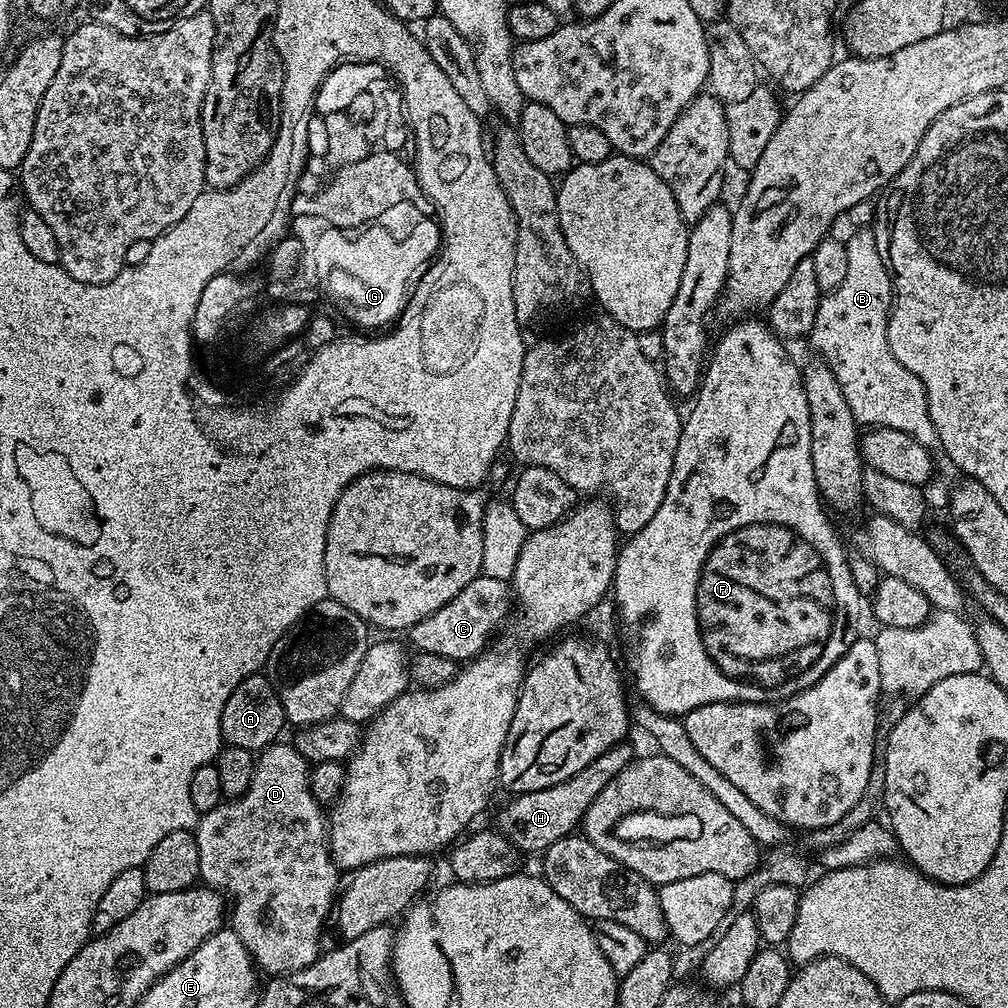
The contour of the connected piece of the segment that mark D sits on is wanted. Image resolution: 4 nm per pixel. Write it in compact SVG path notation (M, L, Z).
M284 743L269 744L263 749L256 756L256 769L246 791L203 813L194 829L200 880L221 894L236 896L230 927L242 938L255 967L272 976L287 976L289 972L302 970L322 955L320 931L324 919L327 916L329 919L333 911L338 891L338 869L328 850L326 812L310 791L310 765L296 747Z

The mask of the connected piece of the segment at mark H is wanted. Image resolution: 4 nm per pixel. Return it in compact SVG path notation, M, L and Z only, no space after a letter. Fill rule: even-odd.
M621 742L606 750L606 754L598 754L598 758L590 762L590 766L566 778L566 782L513 795L512 801L497 814L495 827L515 848L520 849L521 853L543 853L545 848L558 842L558 838L571 836L581 827L586 810L590 810L594 798L598 798L598 794L610 782L614 782L614 778L618 778L618 774L622 774L622 770L626 770L626 766L630 766L637 756L638 752L635 752L628 742Z

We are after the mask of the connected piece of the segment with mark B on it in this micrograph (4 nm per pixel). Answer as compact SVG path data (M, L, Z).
M862 228L856 231L850 238L847 237L845 248L847 250L846 278L842 282L842 286L838 286L833 292L821 295L820 305L818 306L818 318L814 318L814 326L810 333L812 348L816 351L813 353L824 361L826 367L834 374L834 378L838 378L838 386L846 398L846 403L850 406L850 414L854 414L857 425L902 430L902 434L910 434L915 440L922 442L922 446L926 446L929 450L939 449L940 439L938 438L938 430L934 430L934 422L930 422L930 410L926 402L926 390L919 378L914 374L910 374L910 370L906 370L906 366L902 366L902 362L898 362L898 358L894 358L894 354L888 345L888 315L892 313L893 297L892 273L888 270L888 262L883 254L881 245L879 248L878 240L870 229Z

